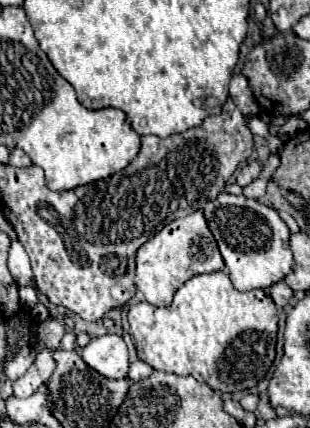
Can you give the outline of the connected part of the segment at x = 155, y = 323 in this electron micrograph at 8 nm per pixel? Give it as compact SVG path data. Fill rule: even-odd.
M227 272L193 276L175 292L175 300L167 308L155 308L147 302L131 304L128 321L139 360L151 364L161 372L193 376L195 380L211 386L217 392L241 392L257 386L257 382L265 378L275 360L279 316L271 296L265 290L235 290Z

